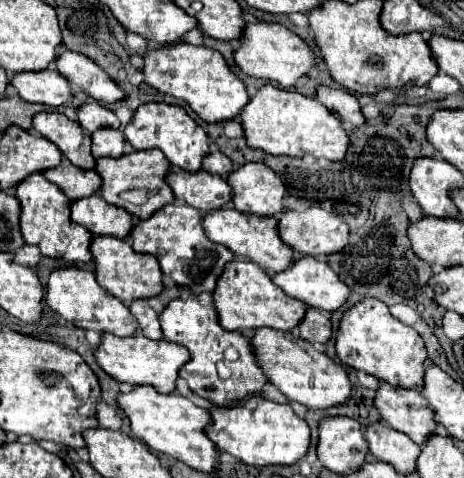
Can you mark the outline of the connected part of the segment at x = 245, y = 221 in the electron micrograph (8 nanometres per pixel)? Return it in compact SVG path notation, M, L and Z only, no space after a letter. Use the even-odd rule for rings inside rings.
M233 207L217 209L203 219L205 233L209 233L209 239L215 243L221 243L229 247L237 259L247 259L257 263L261 269L265 269L269 275L277 275L285 271L285 267L291 267L295 261L295 253L289 245L285 245L279 237L279 221L275 217L257 217L249 213L237 213Z

